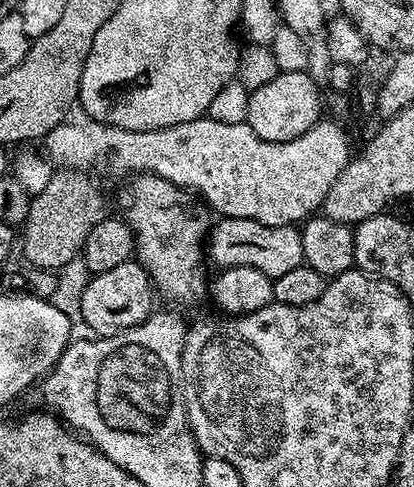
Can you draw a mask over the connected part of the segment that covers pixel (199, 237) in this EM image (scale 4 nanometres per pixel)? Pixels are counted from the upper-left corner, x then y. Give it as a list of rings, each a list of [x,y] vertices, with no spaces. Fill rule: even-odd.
[[[135,174],[130,180],[125,219],[135,235],[135,256],[151,277],[154,291],[179,304],[197,303],[205,296],[203,260],[205,264],[205,245],[213,227],[208,205],[160,176]]]

